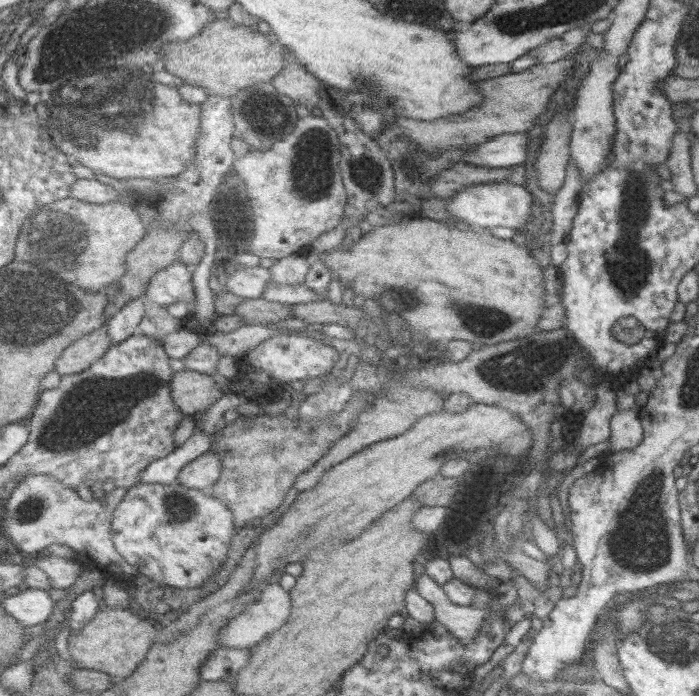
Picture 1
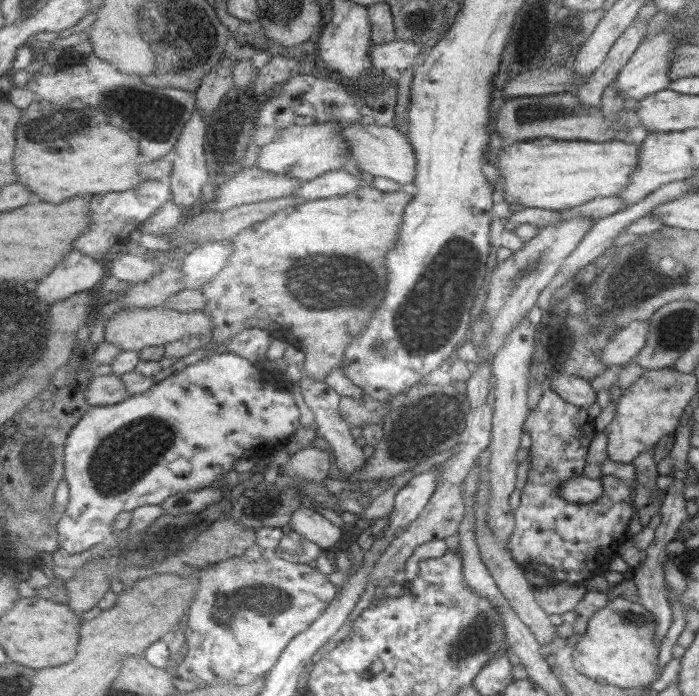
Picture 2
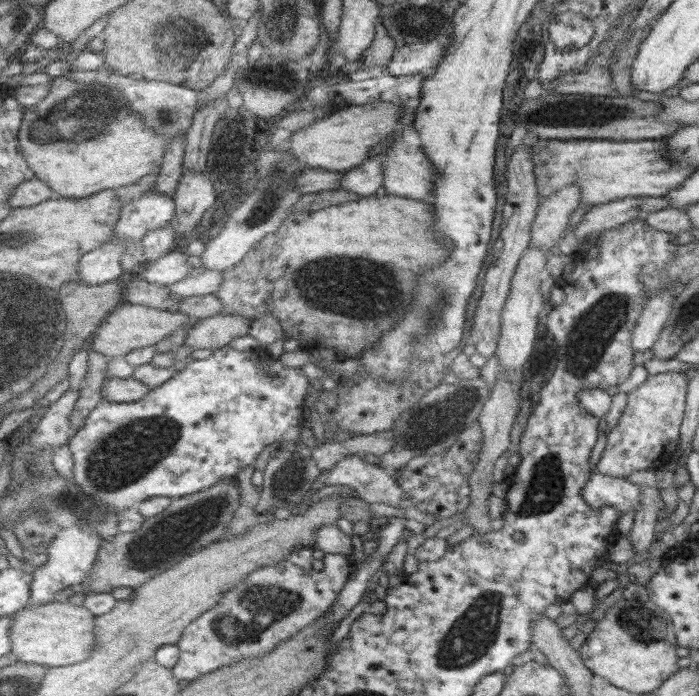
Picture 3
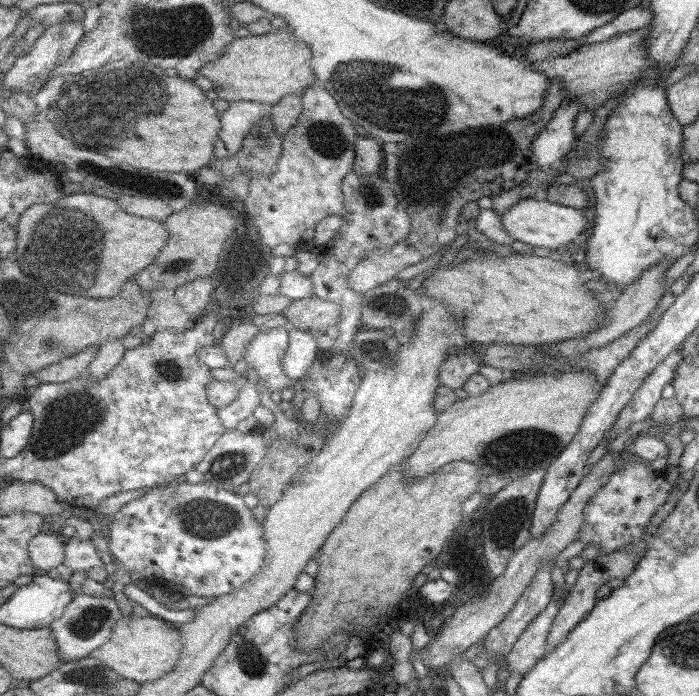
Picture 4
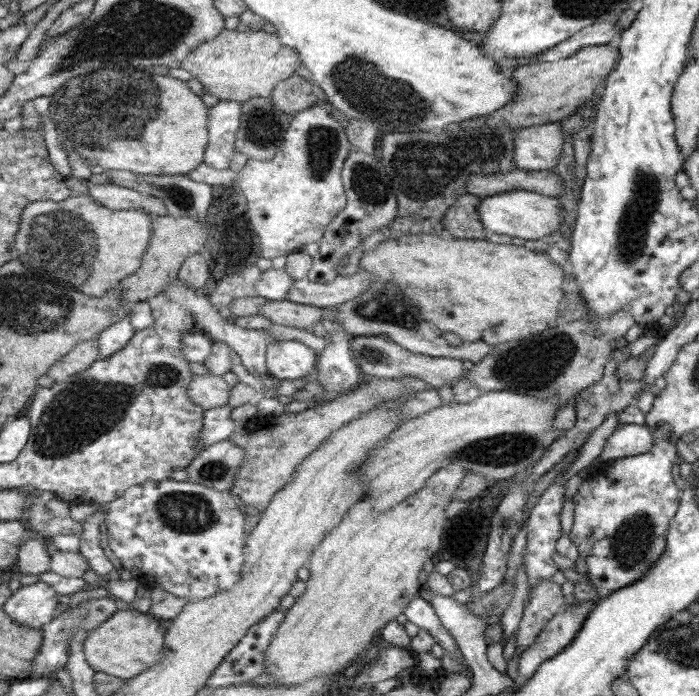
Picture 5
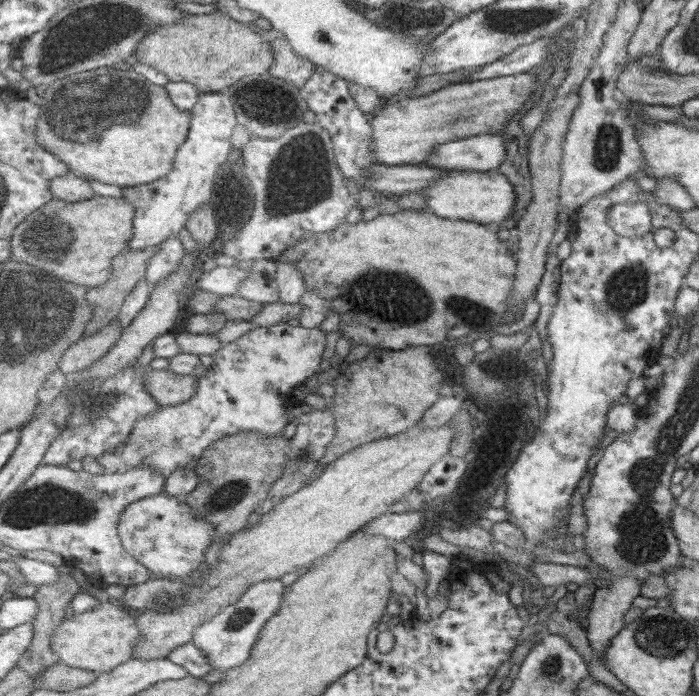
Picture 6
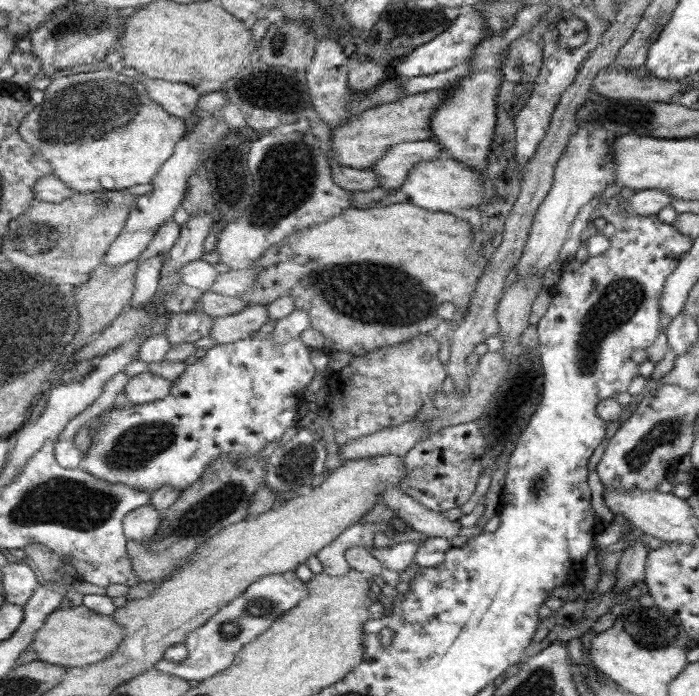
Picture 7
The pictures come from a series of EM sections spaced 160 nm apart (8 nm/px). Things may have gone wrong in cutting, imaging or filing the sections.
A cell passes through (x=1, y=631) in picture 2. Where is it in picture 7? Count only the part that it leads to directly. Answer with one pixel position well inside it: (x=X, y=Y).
(x=74, y=637)

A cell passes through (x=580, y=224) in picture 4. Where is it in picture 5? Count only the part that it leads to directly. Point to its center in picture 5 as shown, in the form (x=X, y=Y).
(x=529, y=216)

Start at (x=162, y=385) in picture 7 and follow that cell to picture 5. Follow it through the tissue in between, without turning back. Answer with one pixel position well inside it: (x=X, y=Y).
(x=211, y=392)

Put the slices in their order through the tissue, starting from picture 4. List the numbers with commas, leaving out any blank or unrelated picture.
4, 5, 1, 6, 7, 3, 2

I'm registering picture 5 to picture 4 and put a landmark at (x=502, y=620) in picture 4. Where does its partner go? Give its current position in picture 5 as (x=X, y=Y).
(x=502, y=620)

